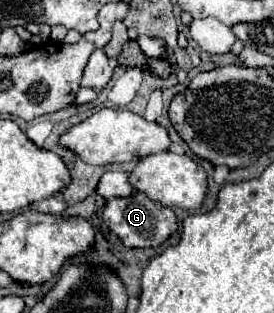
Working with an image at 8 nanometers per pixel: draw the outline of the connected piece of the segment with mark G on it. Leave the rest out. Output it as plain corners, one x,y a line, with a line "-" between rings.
141,191
133,193
131,197
109,199
105,205
103,221
111,227
113,233
117,233
117,237
123,241
125,247
159,247
177,229
177,217
175,217
173,209
151,201

